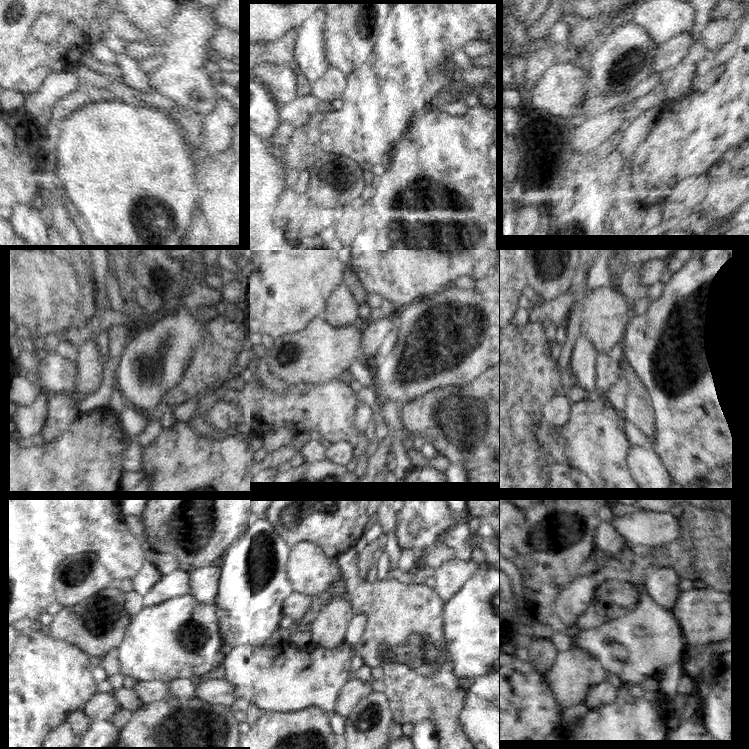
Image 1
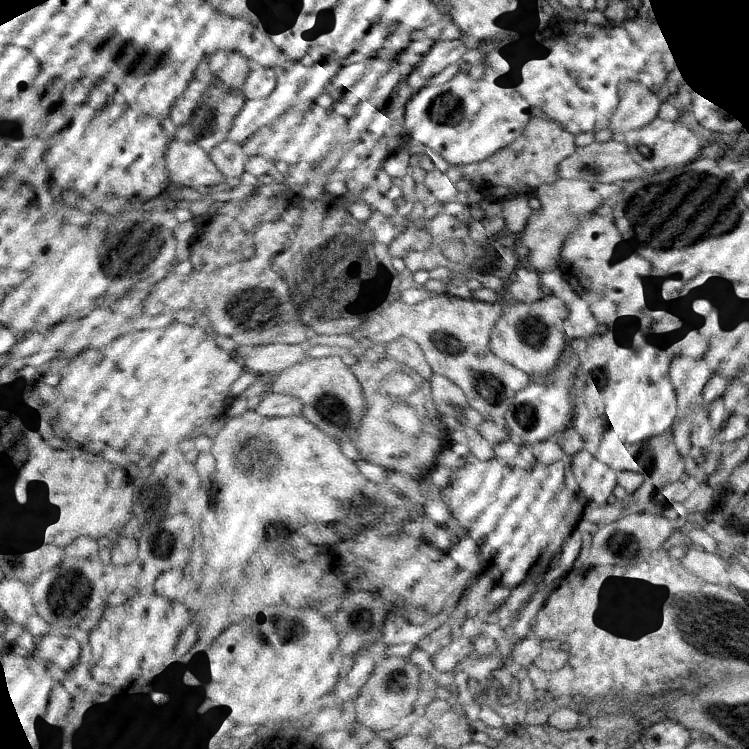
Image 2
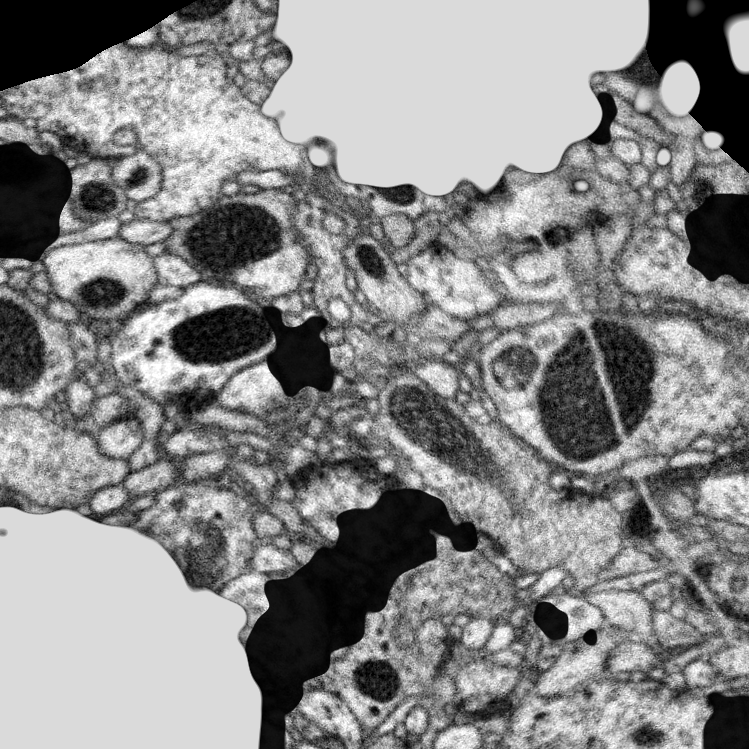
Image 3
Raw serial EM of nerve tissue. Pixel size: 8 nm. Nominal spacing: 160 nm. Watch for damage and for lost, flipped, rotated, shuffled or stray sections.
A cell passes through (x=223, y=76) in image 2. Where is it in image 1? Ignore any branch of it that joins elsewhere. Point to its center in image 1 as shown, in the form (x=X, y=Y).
(x=639, y=412)

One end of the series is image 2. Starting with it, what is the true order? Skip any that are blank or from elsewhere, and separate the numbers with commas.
2, 1, 3

